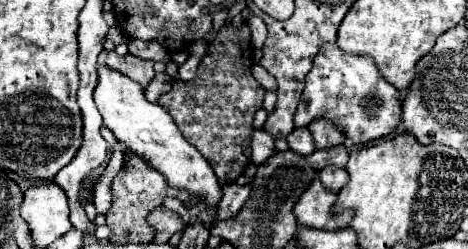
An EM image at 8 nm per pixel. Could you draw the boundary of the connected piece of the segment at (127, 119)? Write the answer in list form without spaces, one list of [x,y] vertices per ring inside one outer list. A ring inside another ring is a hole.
[[[97,67],[99,83],[95,89],[95,103],[99,113],[103,115],[103,123],[113,131],[113,135],[125,143],[125,147],[141,157],[149,167],[159,171],[165,181],[181,191],[189,191],[191,195],[201,197],[207,207],[217,207],[221,201],[221,185],[213,167],[205,157],[181,135],[173,117],[157,103],[149,103],[143,95],[139,83],[121,75],[119,71],[111,71],[109,67]]]

